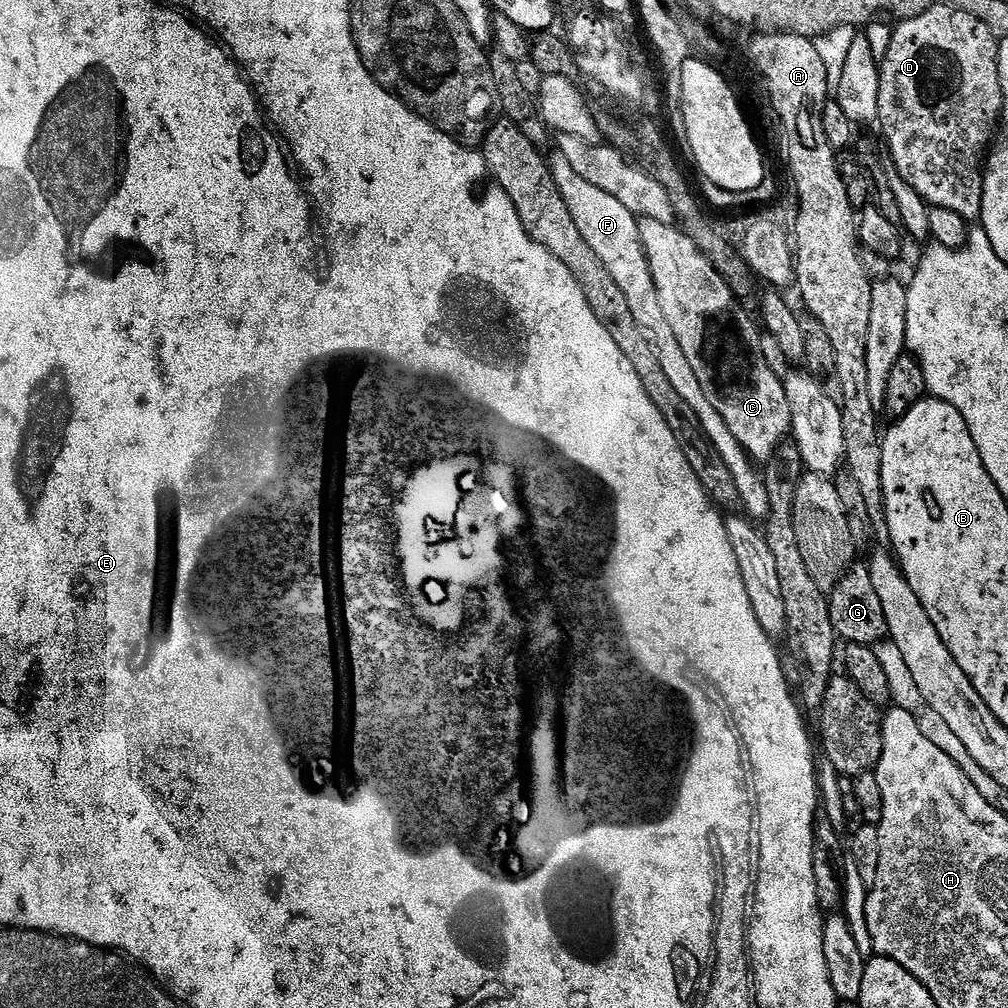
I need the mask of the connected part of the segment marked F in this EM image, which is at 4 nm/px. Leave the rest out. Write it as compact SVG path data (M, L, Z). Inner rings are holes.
M559 150L553 151L550 156L552 177L570 210L570 218L574 218L574 226L582 230L582 238L590 242L594 254L602 258L606 270L610 270L610 276L614 282L618 282L618 288L622 294L626 294L626 302L630 302L630 314L638 318L645 332L652 337L657 352L660 353L660 361L664 368L682 368L686 365L686 354L682 354L682 346L678 346L678 338L674 338L674 330L670 330L670 322L662 310L662 302L658 302L658 290L654 286L654 278L650 274L648 257L644 254L644 247L640 241L640 225L638 217L626 210L614 194L608 194L606 190L600 190L594 186L594 182L586 182L574 166L566 160L566 154Z

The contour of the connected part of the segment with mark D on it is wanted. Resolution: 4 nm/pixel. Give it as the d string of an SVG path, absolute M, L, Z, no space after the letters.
M946 2L933 3L932 7L925 12L919 12L917 16L907 17L908 36L892 36L888 40L888 49L884 52L884 60L879 65L880 89L878 90L878 127L884 131L884 140L888 143L887 155L892 157L896 168L902 178L910 184L931 207L946 207L956 212L967 222L976 222L980 219L980 207L982 206L982 194L984 193L984 168L982 165L986 160L986 153L990 148L990 141L993 139L992 127L1000 116L1006 104L1006 98L1002 94L1002 82L1000 81L1000 45L997 33L993 32L978 18L974 18L969 12L961 8L952 8Z

